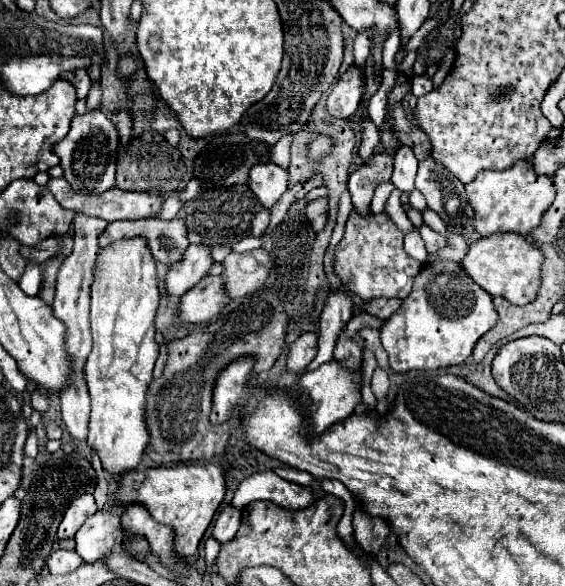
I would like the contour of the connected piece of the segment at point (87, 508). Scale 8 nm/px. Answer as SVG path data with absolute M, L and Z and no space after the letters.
M83 494L79 496L75 502L71 502L71 506L67 508L65 516L63 516L63 522L59 524L59 530L57 530L57 536L59 538L73 538L77 534L77 530L81 528L81 524L97 512L97 506L95 506L95 500L93 500L93 494Z

